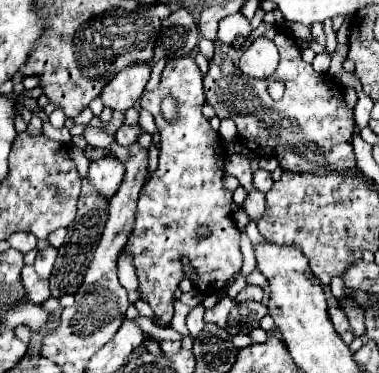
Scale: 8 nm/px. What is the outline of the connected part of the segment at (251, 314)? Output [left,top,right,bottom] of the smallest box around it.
[205,294,267,334]

